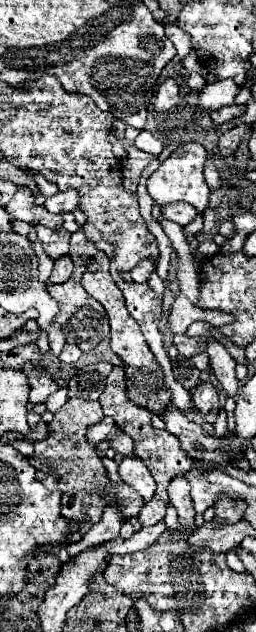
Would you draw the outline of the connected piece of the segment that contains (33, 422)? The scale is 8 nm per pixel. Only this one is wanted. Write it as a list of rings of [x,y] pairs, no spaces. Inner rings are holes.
[[[29,412],[27,414],[27,420],[29,420],[29,426],[31,426],[31,434],[29,436],[23,436],[27,442],[39,442],[39,440],[45,440],[47,438],[47,432],[49,432],[49,428],[47,428],[47,424],[41,420],[41,416],[39,414],[35,414],[35,412]]]

